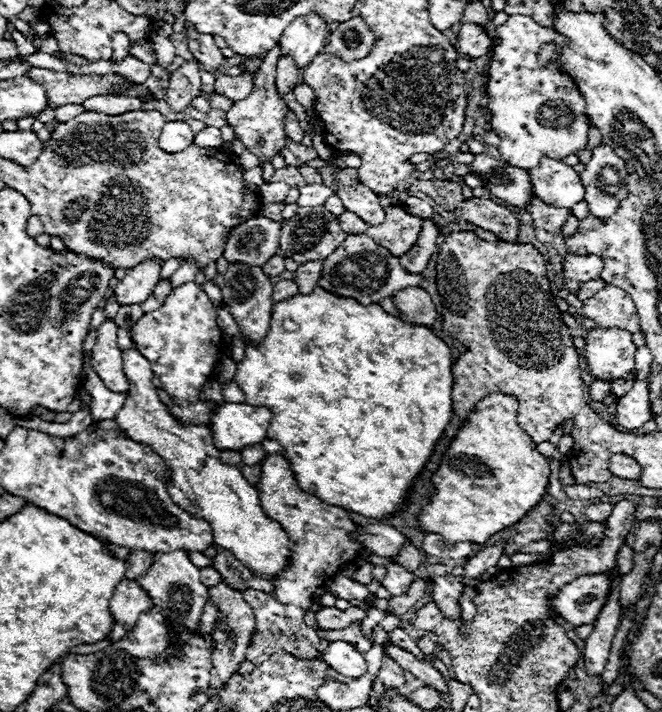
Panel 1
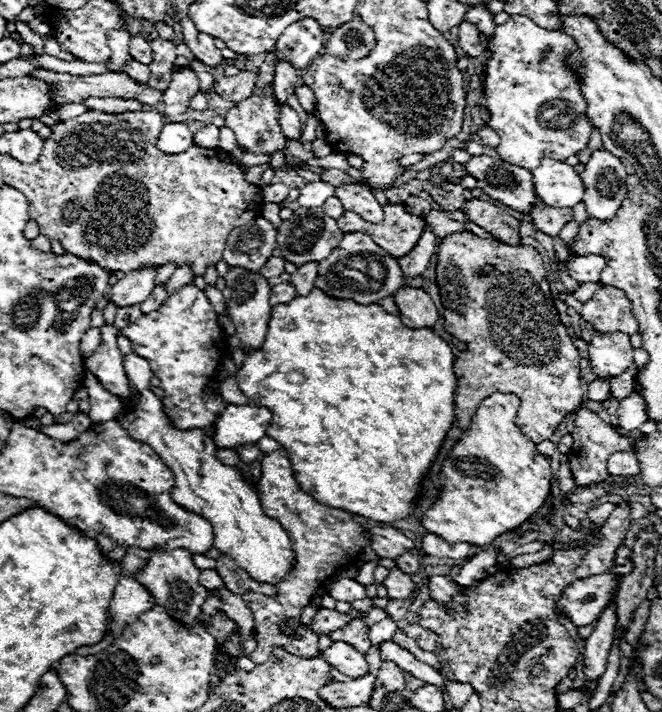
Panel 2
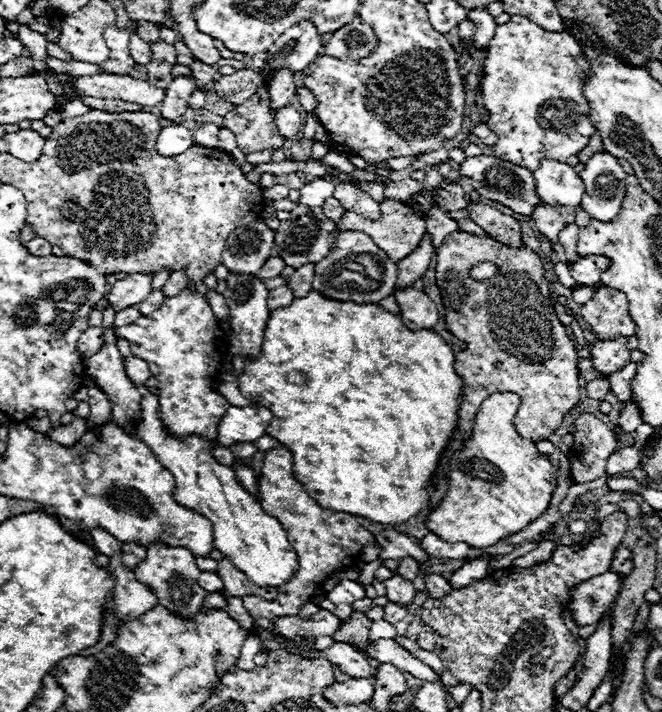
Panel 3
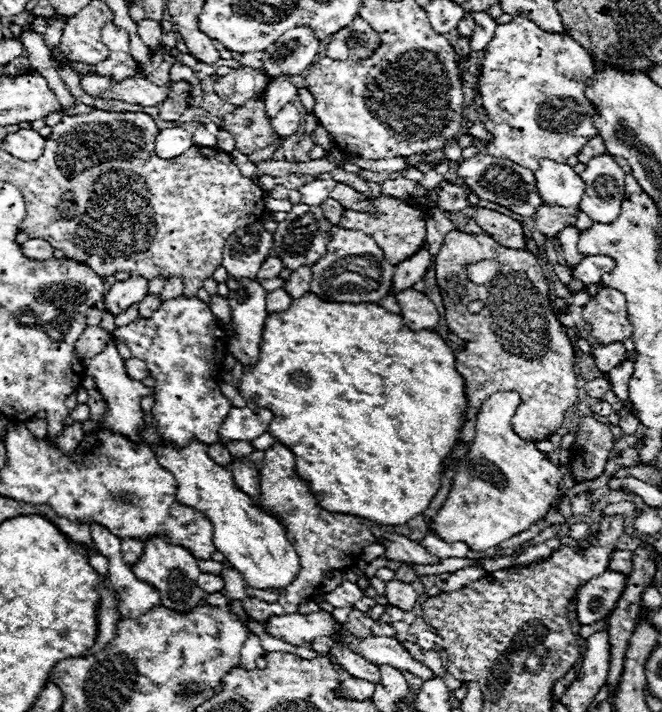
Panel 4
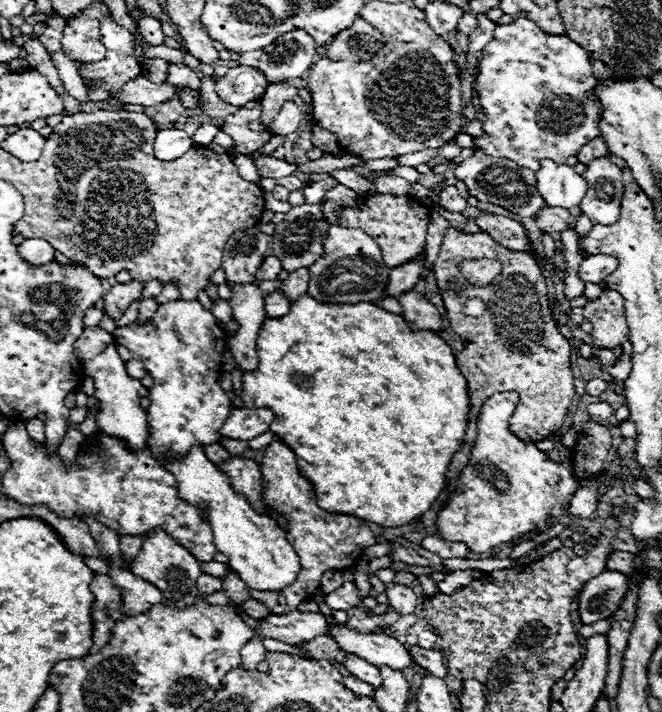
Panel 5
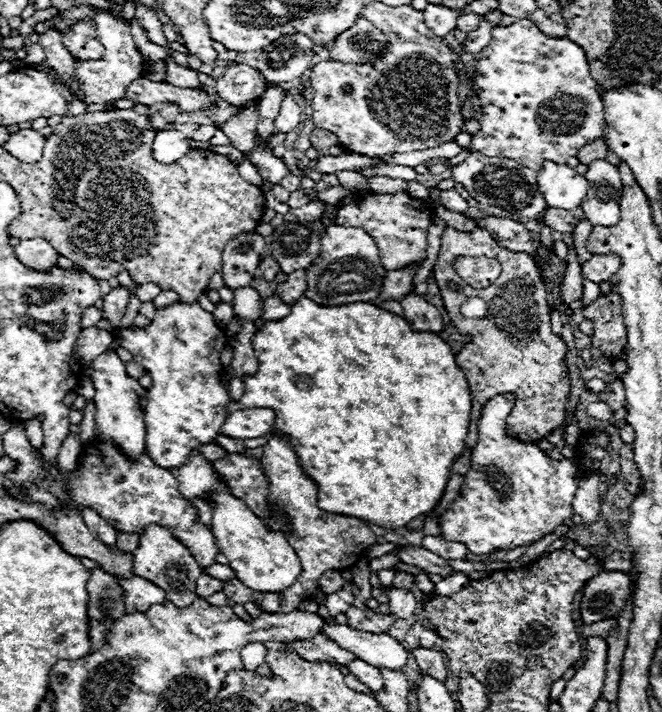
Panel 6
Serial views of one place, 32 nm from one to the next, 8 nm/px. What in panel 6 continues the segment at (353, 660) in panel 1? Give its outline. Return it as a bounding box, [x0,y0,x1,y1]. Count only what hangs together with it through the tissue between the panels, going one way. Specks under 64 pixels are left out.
[348,660,382,694]

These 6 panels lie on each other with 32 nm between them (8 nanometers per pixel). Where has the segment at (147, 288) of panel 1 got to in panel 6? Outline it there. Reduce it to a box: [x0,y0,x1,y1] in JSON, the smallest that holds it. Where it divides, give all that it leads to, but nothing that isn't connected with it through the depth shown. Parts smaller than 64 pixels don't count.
[102,288,130,328]

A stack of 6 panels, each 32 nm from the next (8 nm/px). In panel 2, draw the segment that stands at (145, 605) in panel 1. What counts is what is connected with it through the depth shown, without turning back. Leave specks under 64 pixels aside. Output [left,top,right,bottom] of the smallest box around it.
[110,572,154,638]

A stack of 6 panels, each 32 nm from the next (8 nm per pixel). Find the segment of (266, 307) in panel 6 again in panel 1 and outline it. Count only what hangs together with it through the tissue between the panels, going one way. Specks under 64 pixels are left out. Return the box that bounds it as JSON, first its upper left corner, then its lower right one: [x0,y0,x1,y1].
[272,280,298,304]

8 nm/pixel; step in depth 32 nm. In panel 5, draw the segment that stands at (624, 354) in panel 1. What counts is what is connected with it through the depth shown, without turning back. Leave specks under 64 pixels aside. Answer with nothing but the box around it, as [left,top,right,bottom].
[598,348,622,366]

